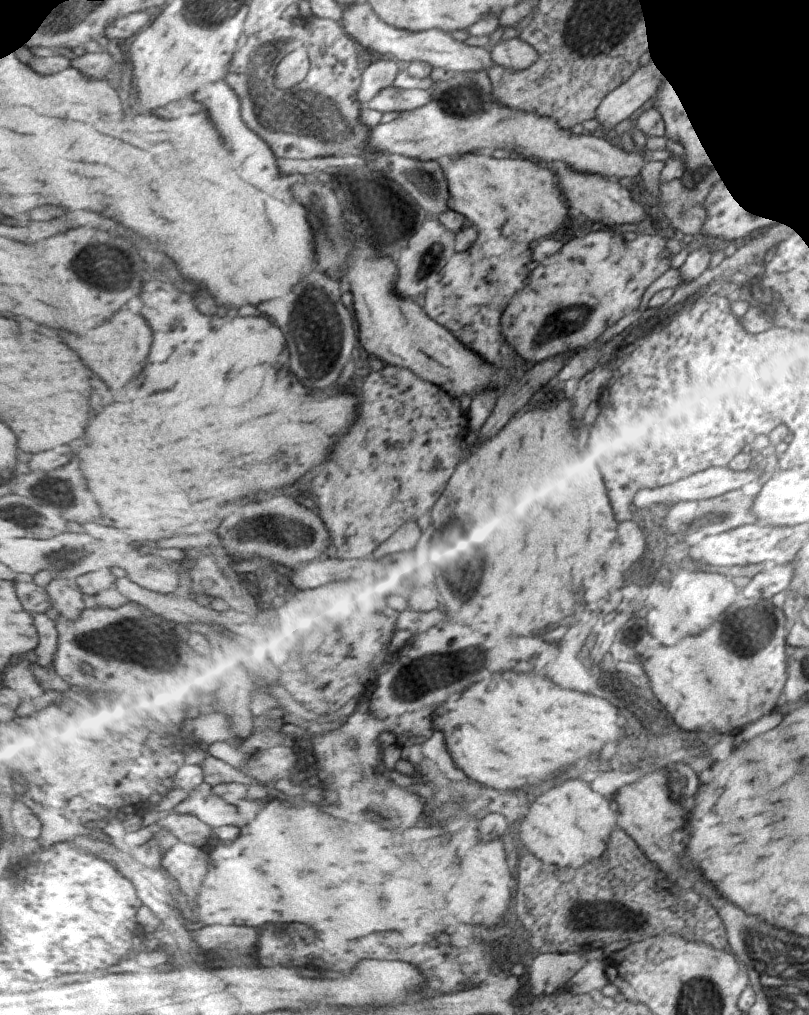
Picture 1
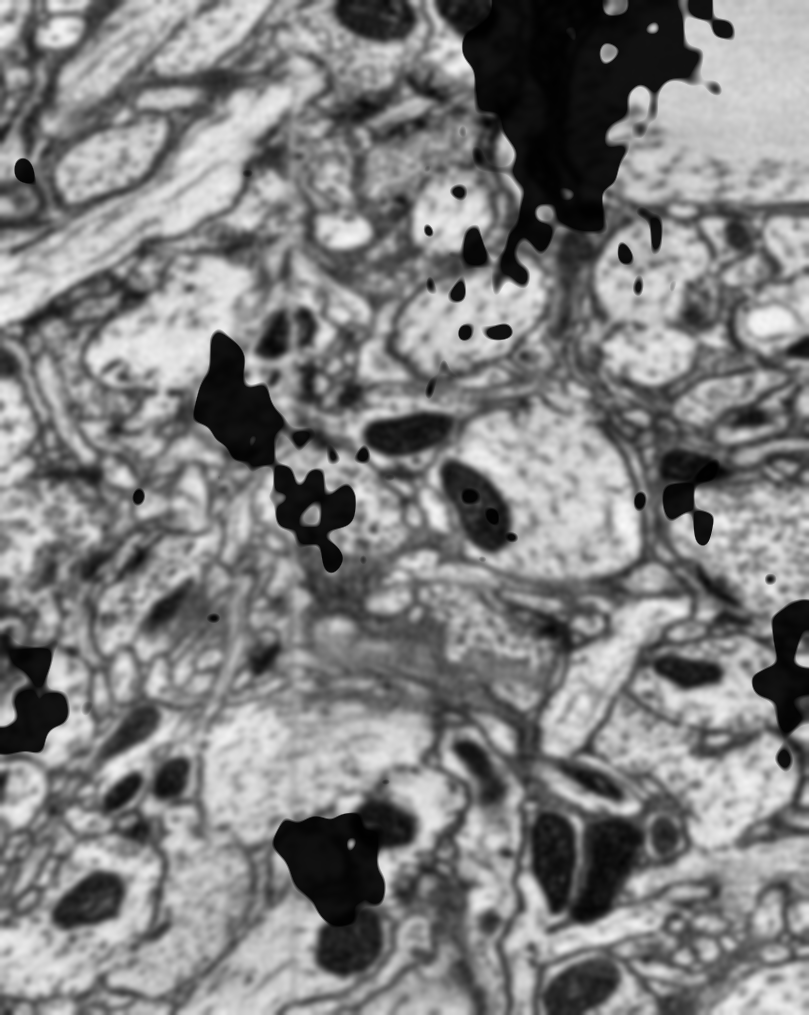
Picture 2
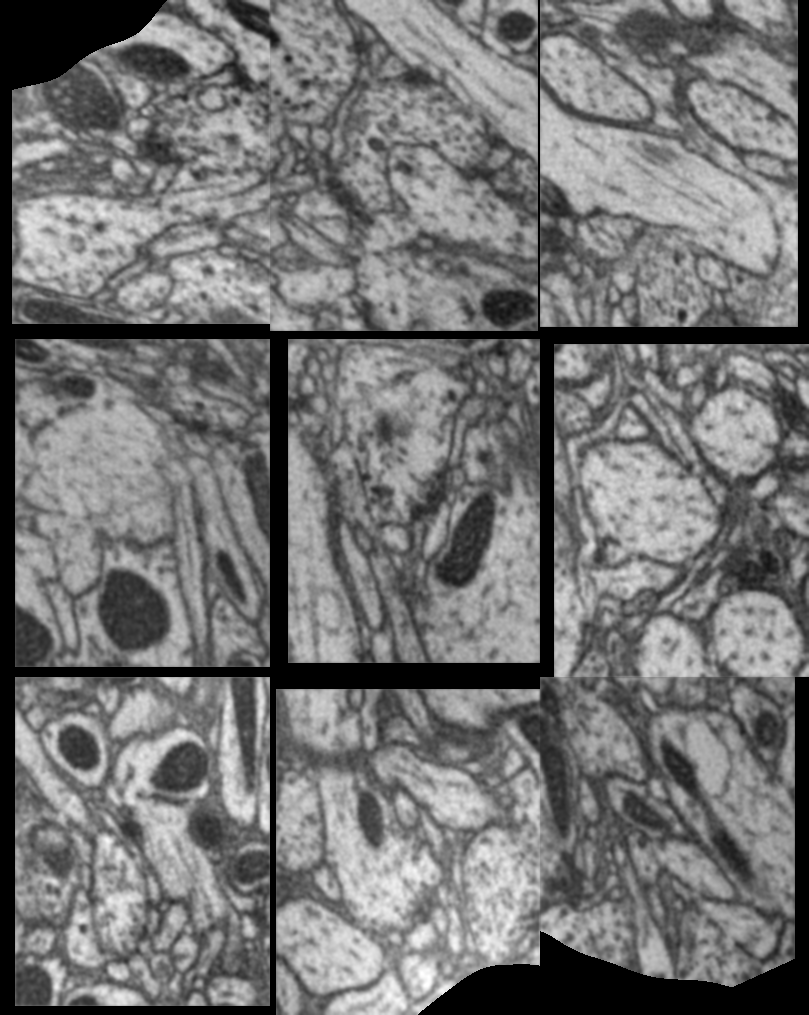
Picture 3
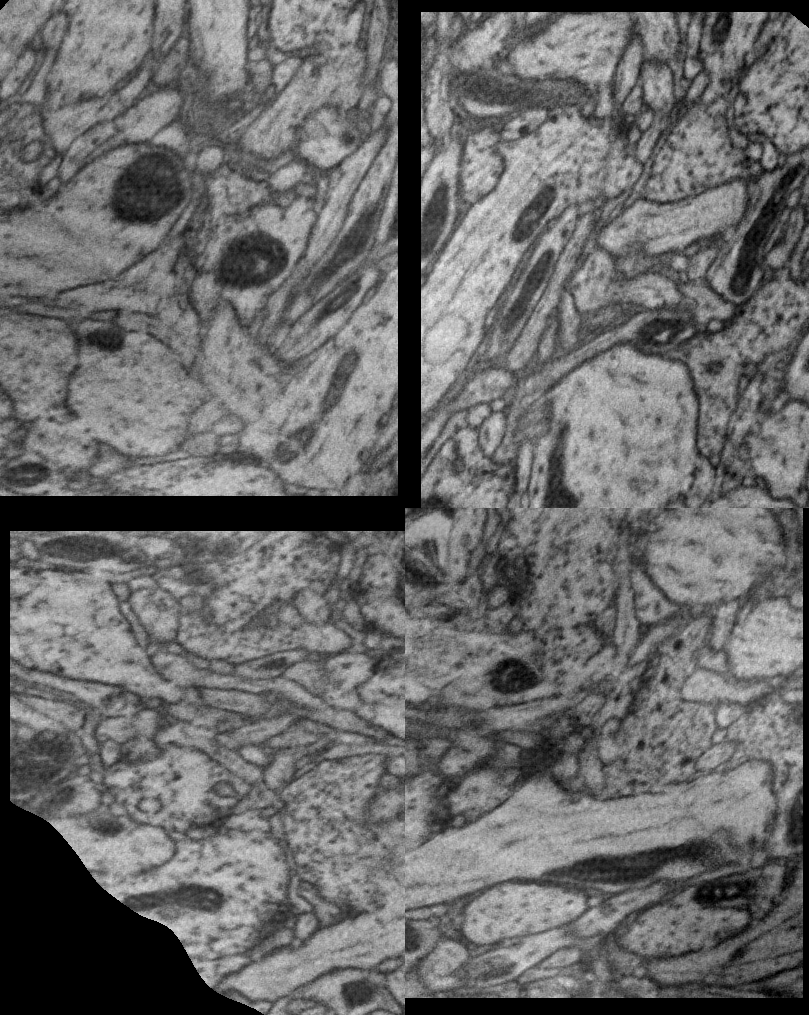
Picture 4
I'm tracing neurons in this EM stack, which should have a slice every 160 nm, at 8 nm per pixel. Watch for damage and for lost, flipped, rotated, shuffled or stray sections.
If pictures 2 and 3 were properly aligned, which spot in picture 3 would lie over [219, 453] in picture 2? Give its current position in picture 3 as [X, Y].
[375, 310]

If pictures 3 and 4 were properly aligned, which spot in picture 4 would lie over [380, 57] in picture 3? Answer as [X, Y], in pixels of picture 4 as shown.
[320, 905]

